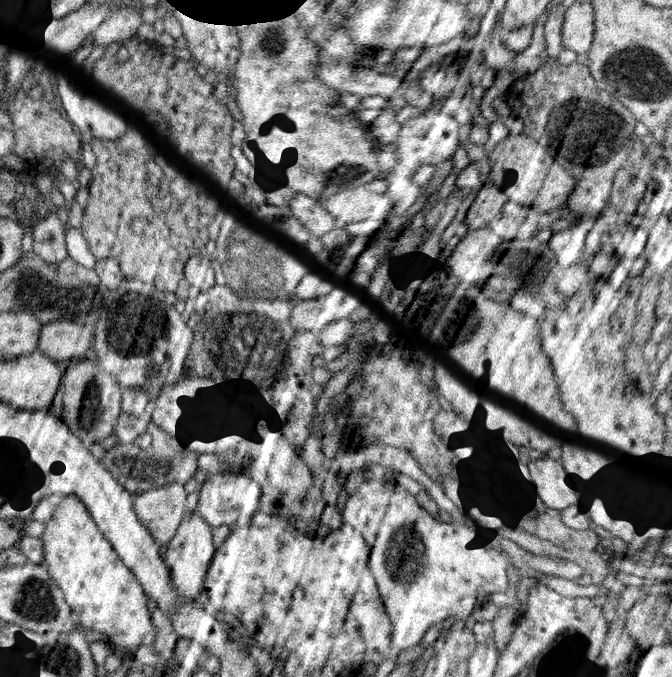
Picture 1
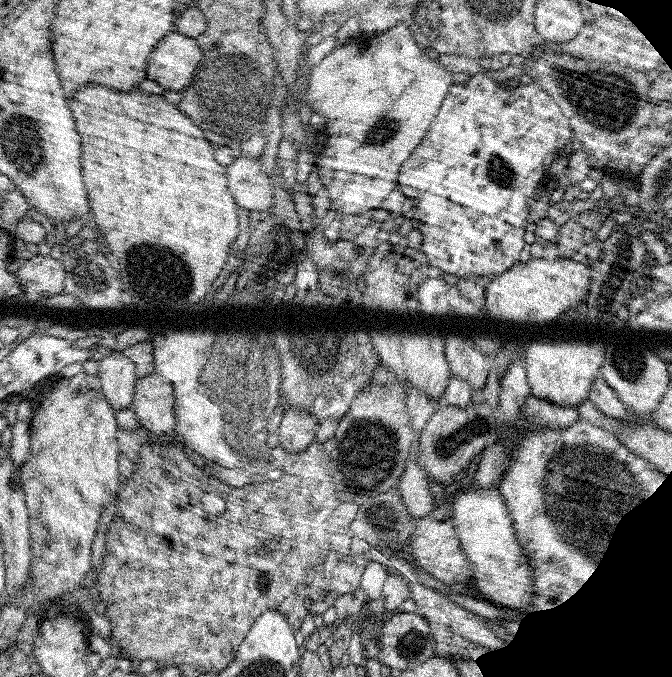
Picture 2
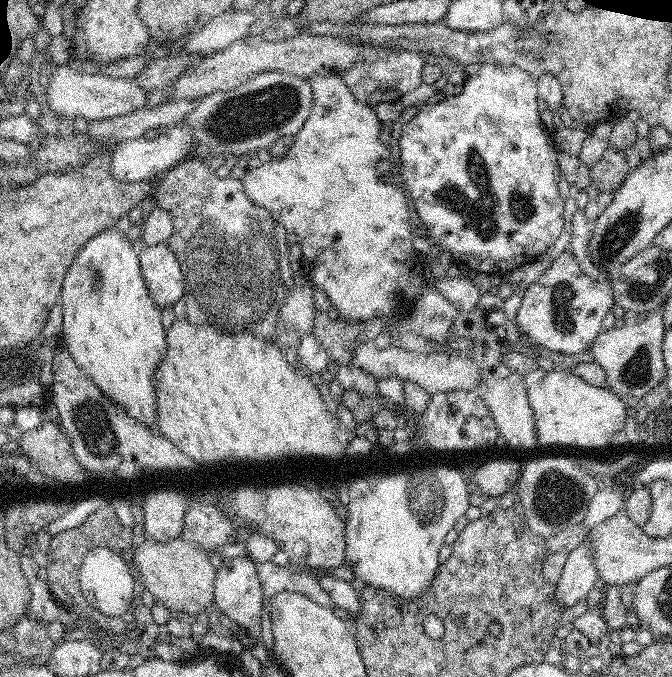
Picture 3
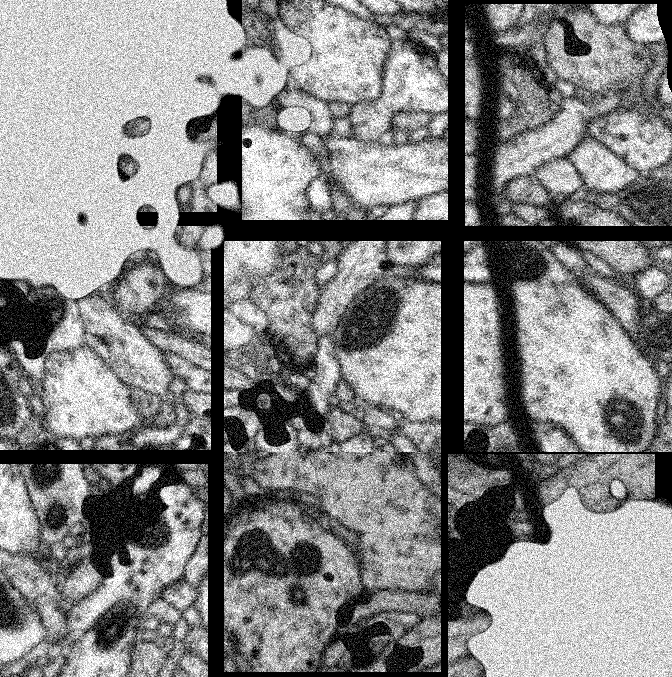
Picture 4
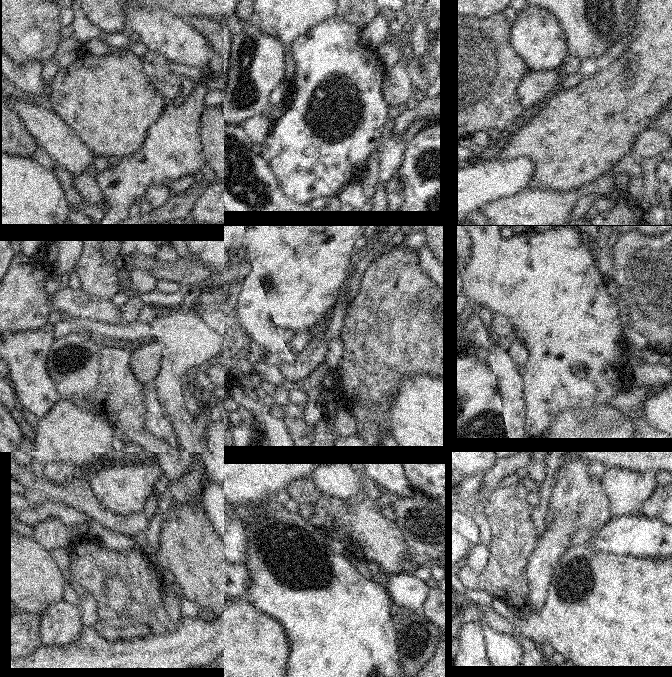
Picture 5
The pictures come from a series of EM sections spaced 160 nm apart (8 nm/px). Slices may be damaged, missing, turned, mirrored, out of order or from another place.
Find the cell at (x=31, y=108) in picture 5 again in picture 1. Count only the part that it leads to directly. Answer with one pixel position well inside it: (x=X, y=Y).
(x=358, y=205)

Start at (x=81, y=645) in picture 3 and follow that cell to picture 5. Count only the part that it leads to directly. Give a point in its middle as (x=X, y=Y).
(x=124, y=488)

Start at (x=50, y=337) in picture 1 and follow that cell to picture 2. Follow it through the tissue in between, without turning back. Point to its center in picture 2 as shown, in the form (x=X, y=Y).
(x=413, y=484)

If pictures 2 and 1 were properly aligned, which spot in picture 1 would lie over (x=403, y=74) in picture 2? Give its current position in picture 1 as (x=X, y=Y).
(x=434, y=598)

